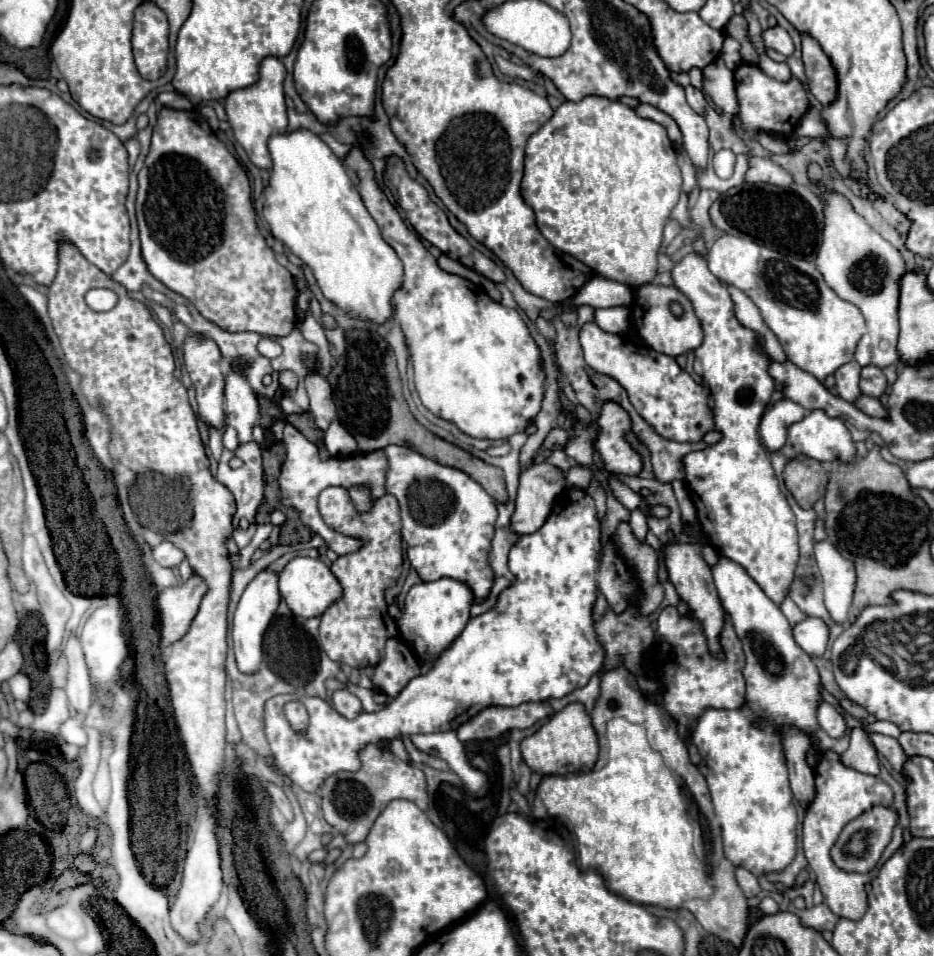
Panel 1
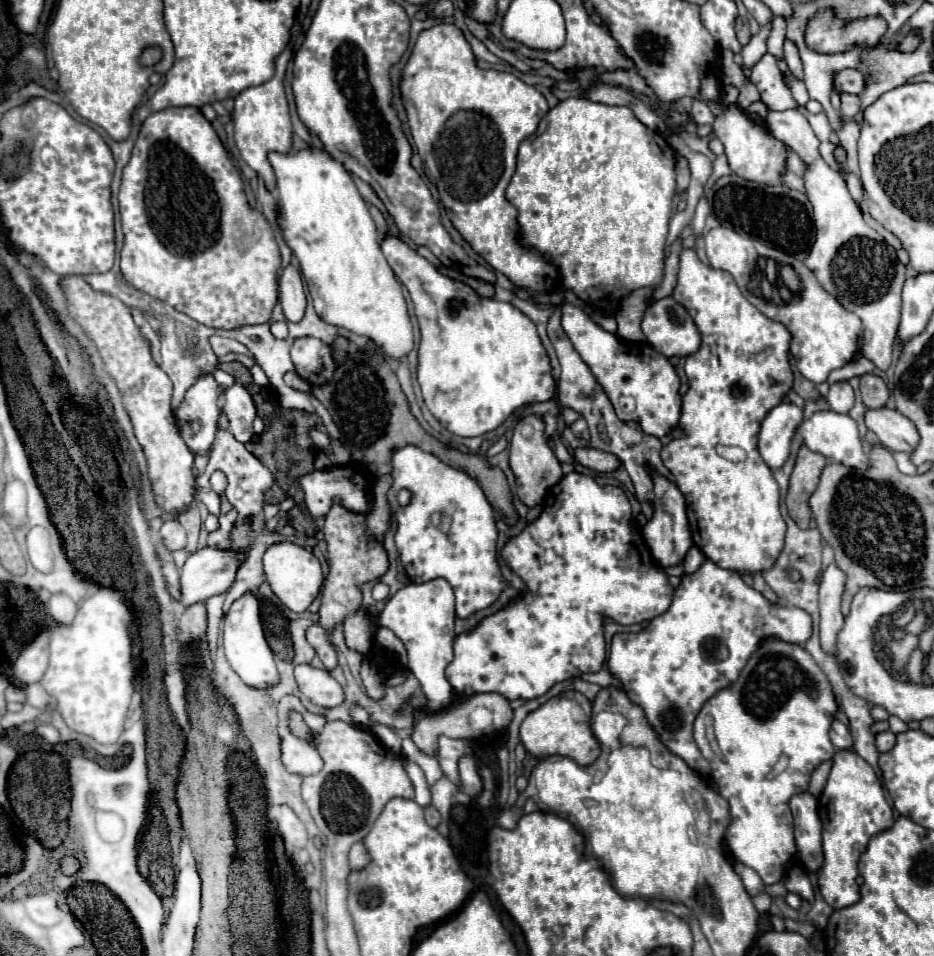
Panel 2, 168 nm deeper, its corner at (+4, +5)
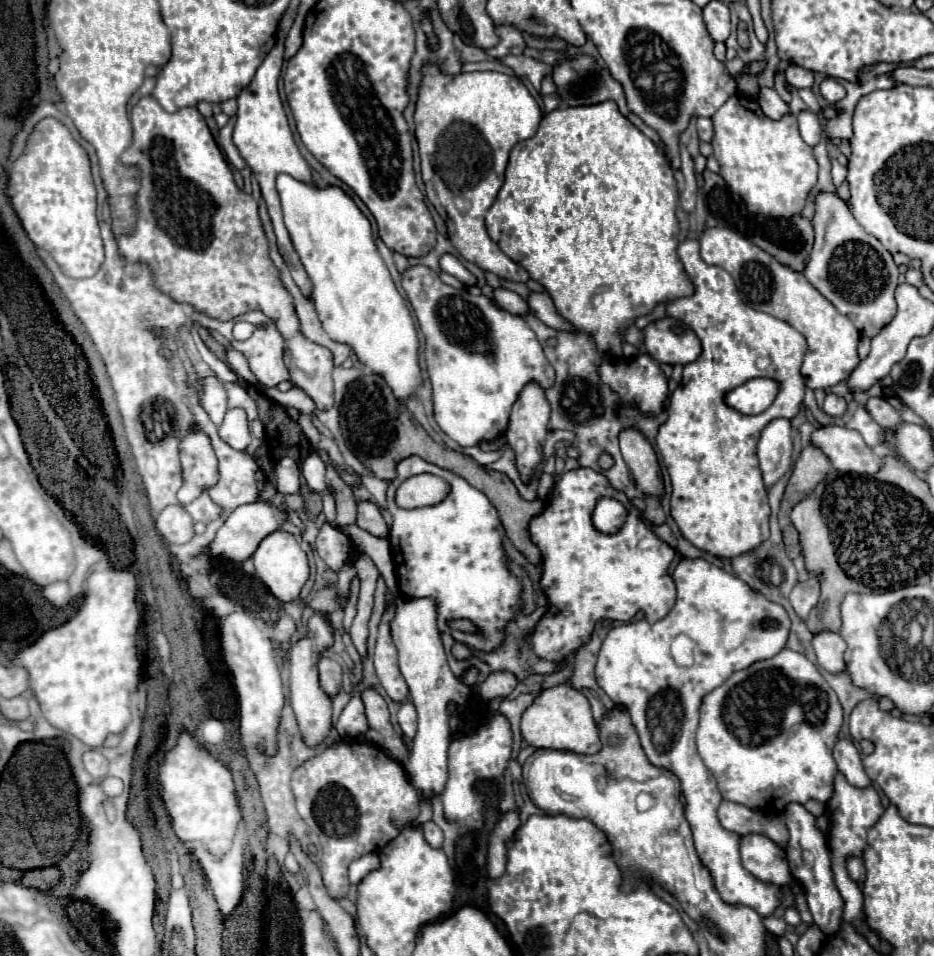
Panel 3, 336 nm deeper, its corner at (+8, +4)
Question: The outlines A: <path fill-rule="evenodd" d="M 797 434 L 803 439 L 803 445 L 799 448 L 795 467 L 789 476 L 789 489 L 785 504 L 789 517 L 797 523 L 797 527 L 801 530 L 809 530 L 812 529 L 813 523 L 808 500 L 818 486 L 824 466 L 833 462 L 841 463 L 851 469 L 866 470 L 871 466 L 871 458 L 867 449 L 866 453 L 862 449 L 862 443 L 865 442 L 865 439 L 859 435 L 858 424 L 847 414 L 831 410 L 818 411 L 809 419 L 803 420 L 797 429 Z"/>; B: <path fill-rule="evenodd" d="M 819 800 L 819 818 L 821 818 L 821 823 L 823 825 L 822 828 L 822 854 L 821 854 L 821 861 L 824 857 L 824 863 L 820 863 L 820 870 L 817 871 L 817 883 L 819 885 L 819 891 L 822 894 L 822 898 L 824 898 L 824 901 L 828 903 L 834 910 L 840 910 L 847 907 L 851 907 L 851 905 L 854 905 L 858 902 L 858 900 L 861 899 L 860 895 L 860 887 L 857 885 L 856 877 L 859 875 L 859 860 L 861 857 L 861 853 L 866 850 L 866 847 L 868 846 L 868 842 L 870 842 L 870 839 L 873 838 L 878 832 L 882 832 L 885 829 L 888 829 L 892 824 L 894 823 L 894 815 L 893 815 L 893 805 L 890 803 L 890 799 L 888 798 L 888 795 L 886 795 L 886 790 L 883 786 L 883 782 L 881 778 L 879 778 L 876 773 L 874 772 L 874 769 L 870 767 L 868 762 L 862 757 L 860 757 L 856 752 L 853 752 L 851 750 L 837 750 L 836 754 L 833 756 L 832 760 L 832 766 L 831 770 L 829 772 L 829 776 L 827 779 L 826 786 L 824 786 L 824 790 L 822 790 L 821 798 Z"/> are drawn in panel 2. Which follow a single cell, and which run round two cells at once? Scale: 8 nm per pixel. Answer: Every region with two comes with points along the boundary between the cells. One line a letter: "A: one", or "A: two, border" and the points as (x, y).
A: two, border (803, 444), (821, 453), (829, 461)
B: one

